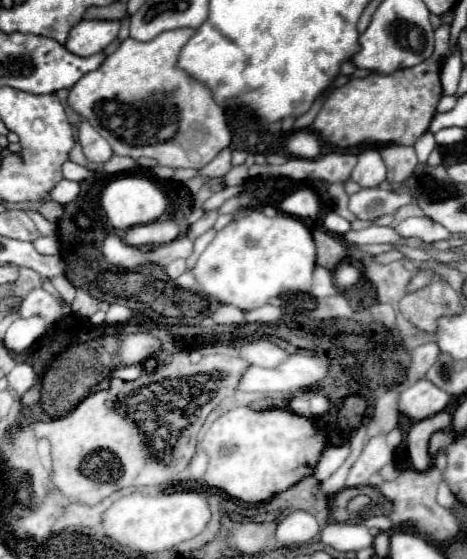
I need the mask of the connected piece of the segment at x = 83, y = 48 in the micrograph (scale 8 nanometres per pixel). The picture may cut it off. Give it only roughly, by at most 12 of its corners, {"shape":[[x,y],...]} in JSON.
{"shape":[[82,20],[66,40],[76,56],[102,52],[120,22]]}

